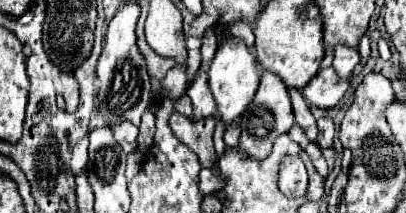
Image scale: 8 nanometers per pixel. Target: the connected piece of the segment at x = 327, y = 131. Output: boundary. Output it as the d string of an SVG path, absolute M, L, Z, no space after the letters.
M328 117L318 119L318 137L316 137L316 143L320 147L332 147L334 133L336 133L336 129L334 129L332 119L328 119Z

